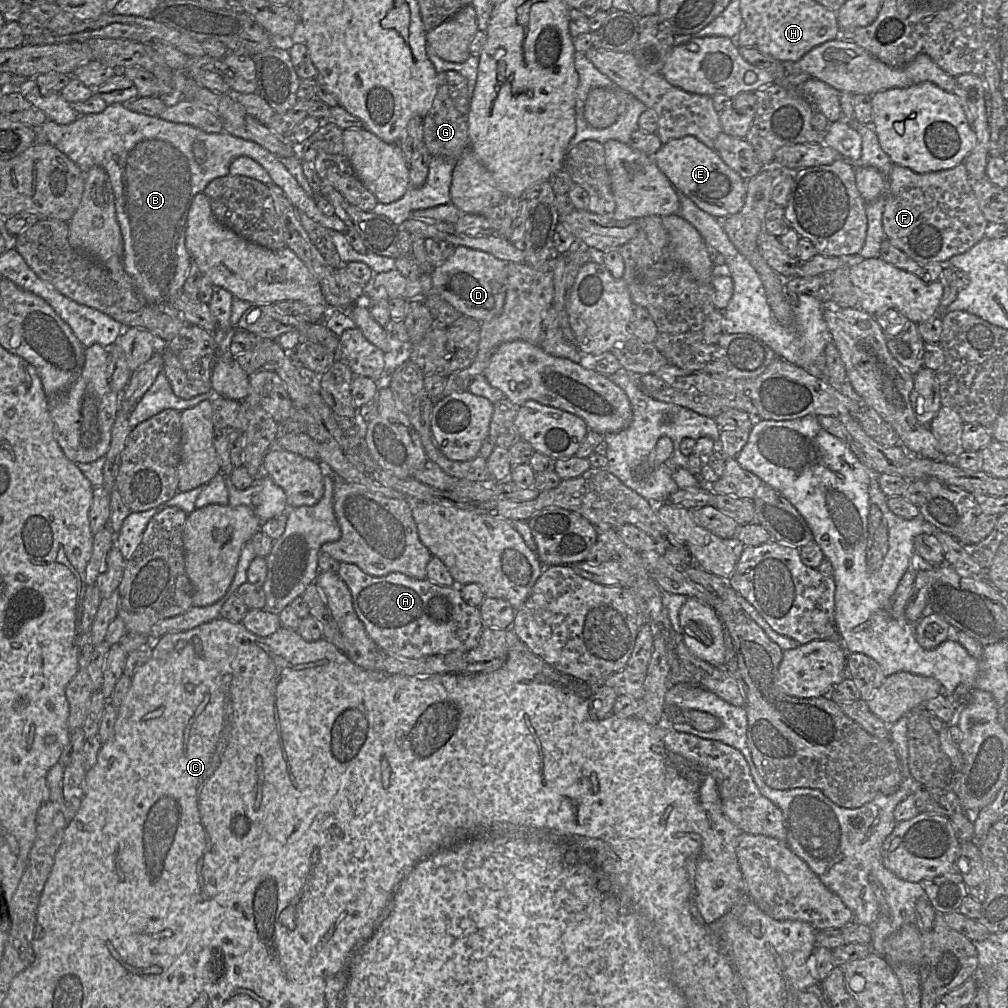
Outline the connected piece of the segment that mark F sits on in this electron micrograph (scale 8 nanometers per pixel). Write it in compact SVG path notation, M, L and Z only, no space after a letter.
M965 163L951 169L927 173L916 173L907 167L894 164L887 182L882 228L885 238L893 246L922 267L929 263L944 264L951 257L967 251L990 233L990 223L979 208Z

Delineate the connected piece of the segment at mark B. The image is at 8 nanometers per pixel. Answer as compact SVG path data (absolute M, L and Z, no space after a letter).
M113 103L113 104L109 104L100 113L80 115L80 117L76 119L74 122L68 124L67 126L64 126L64 135L60 140L60 142L55 145L55 147L58 150L60 150L62 153L67 155L77 166L79 166L79 168L84 173L86 173L93 166L102 167L107 173L112 185L114 196L115 196L116 217L121 229L121 234L124 242L124 252L123 252L124 270L132 278L132 280L134 281L135 285L137 286L138 290L143 295L143 297L151 303L161 303L161 302L166 303L166 301L168 301L168 296L180 295L184 291L183 289L184 283L189 275L189 270L191 265L191 257L186 247L186 227L187 227L188 212L192 204L193 198L198 193L203 193L206 186L213 179L229 175L230 164L234 159L240 156L247 156L254 159L256 162L258 162L268 172L273 183L279 186L284 191L287 198L296 209L303 211L315 222L318 222L320 225L330 229L330 235L331 235L332 241L336 247L336 250L339 254L342 264L346 264L352 261L363 262L373 270L374 275L396 269L395 259L393 258L380 256L369 251L363 254L355 251L344 236L344 232L347 229L347 226L344 224L344 222L340 220L340 218L336 214L332 216L324 215L320 211L320 209L317 207L315 199L307 195L307 193L299 185L295 177L289 172L289 170L280 161L280 159L276 155L274 155L273 153L271 153L270 151L268 151L267 149L265 149L264 147L262 147L261 145L253 141L245 140L240 137L233 136L226 132L207 133L188 124L174 123L174 122L161 119L160 117L149 116L142 113L133 112L128 108L126 108L126 106L122 103Z

